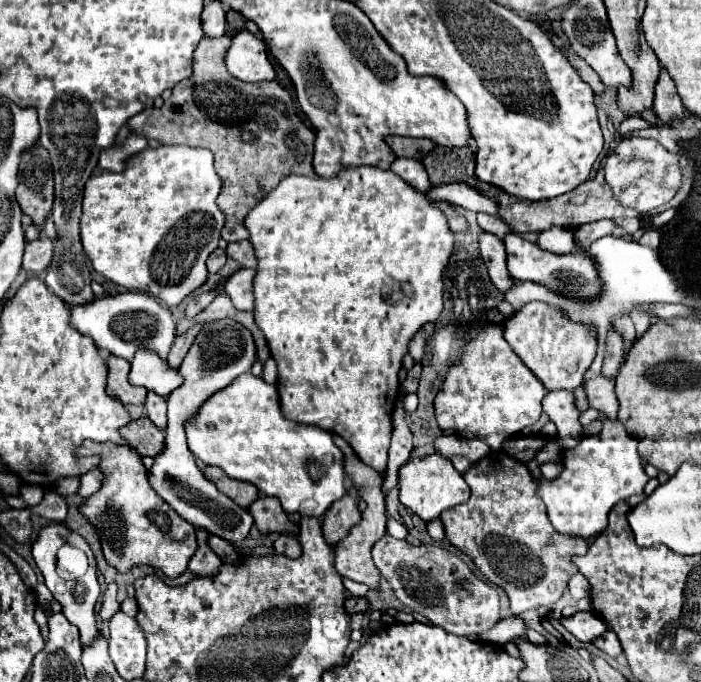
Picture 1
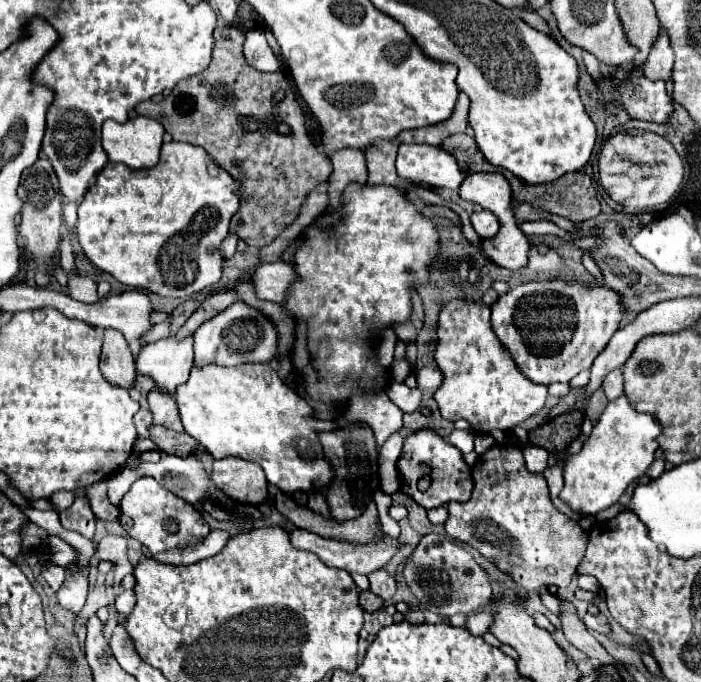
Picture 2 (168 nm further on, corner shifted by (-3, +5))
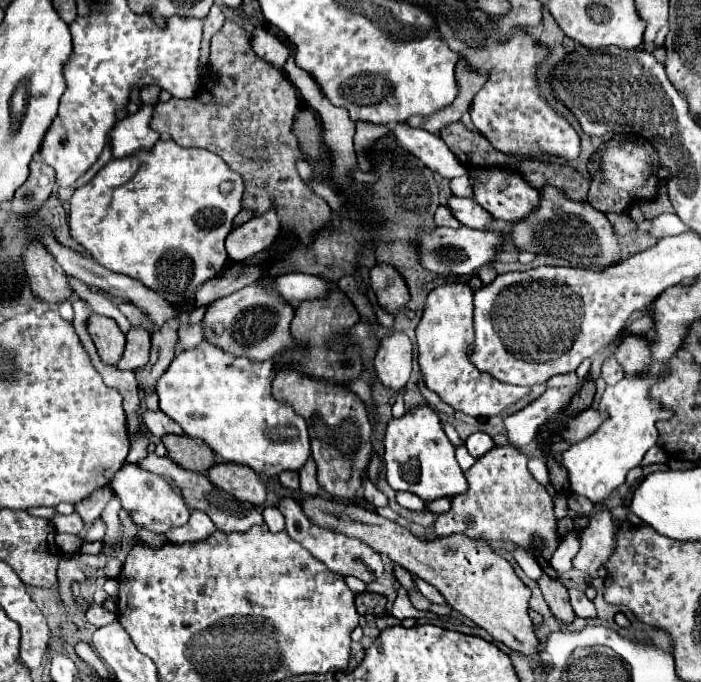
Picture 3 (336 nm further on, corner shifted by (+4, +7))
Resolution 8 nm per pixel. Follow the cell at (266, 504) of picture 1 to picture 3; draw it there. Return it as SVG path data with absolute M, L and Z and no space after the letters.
M321 496L303 500L303 508L307 516L313 516L313 520L317 520L317 524L333 526L337 532L345 532L347 536L357 536L379 554L385 554L411 574L417 574L425 582L433 584L453 610L465 614L477 626L485 628L495 642L539 658L535 650L539 646L539 640L527 614L531 590L521 582L513 566L501 554L497 554L487 540L469 540L469 536L461 532L435 540L421 540L407 528L379 516L373 510Z

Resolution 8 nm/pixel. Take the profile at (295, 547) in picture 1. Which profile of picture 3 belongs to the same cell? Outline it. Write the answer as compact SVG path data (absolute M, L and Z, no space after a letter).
M285 496L281 498L275 508L285 516L285 522L287 522L287 528L285 532L289 534L289 538L293 538L295 542L299 542L303 548L307 548L317 560L321 560L331 572L337 572L341 576L355 576L359 580L363 580L365 584L377 580L381 574L383 574L383 562L381 562L381 556L379 552L375 552L373 548L369 548L365 542L357 540L357 538L351 538L351 536L345 536L345 534L339 534L335 532L333 528L321 528L317 524L313 524L305 514L303 514L303 508L301 508L301 502L293 496Z

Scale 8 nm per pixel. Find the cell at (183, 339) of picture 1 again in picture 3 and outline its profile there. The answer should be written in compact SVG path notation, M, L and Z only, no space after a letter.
M233 264L221 272L221 276L215 276L213 280L207 280L195 294L195 306L209 306L217 298L229 296L243 286L255 284L263 278L261 266L249 266L249 264Z

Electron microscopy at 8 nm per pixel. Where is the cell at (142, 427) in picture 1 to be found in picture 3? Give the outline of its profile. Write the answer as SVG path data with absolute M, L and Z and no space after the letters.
M163 436L167 456L181 468L191 472L207 472L215 464L215 452L197 438L189 436Z

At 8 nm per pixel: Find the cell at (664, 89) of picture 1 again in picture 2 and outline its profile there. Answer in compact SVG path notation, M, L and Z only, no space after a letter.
M660 32L656 46L644 64L644 76L650 80L664 80L666 82L672 78L672 66L674 66L674 52L670 48L668 34Z

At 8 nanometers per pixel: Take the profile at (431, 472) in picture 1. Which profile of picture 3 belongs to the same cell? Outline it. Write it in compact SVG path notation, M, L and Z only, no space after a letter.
M415 406L401 418L391 418L383 436L385 480L397 492L413 492L425 502L467 492L467 478L455 460L455 448L447 440L439 414L429 406Z

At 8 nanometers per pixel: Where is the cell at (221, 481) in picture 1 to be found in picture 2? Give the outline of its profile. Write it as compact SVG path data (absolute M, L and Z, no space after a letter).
M240 458L214 460L212 480L236 502L260 506L268 498L264 470L254 462L244 462Z

